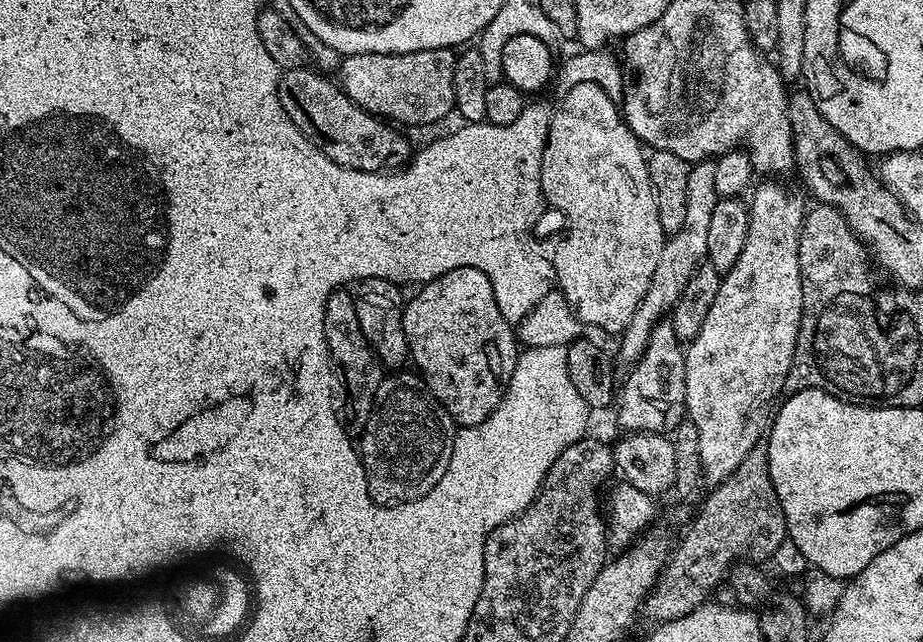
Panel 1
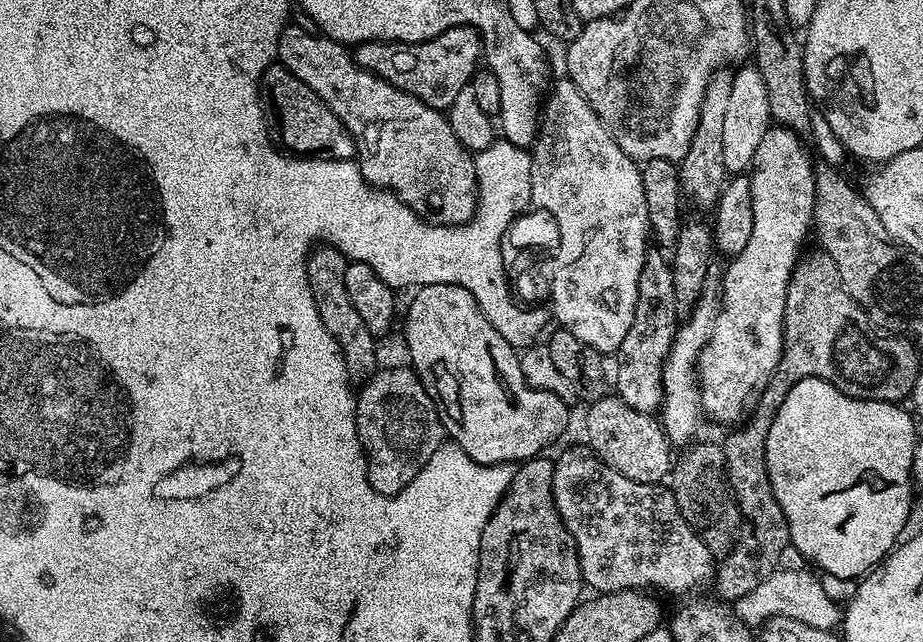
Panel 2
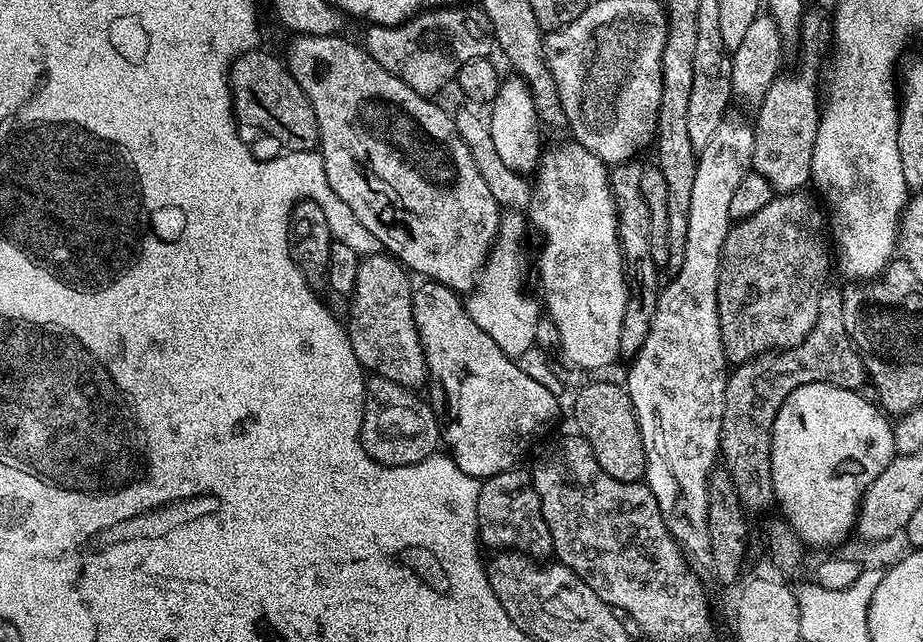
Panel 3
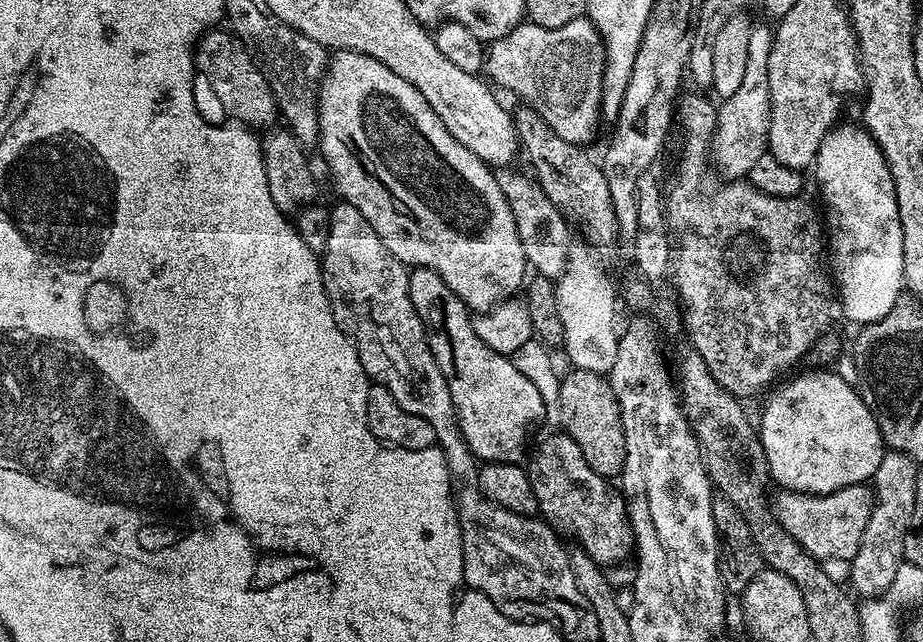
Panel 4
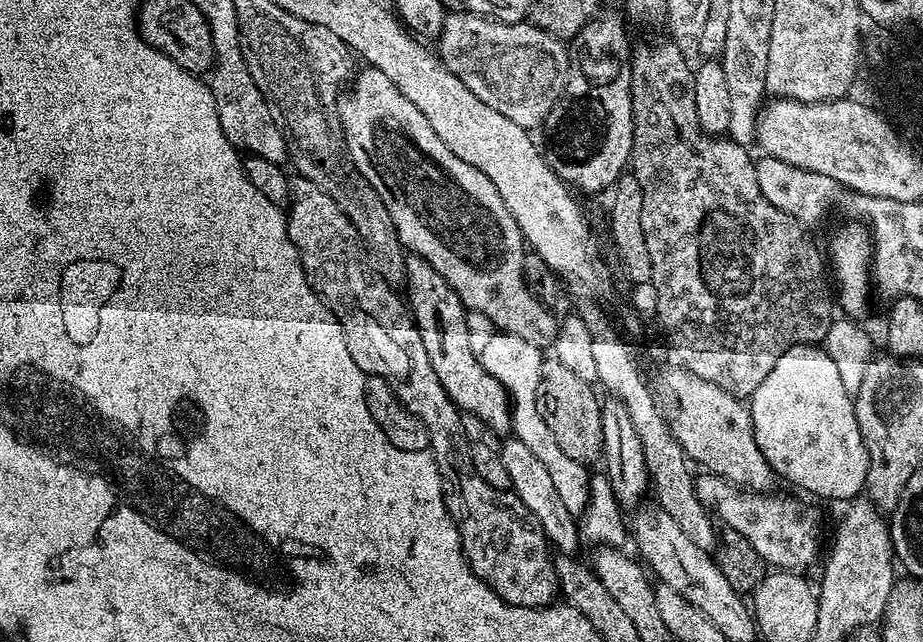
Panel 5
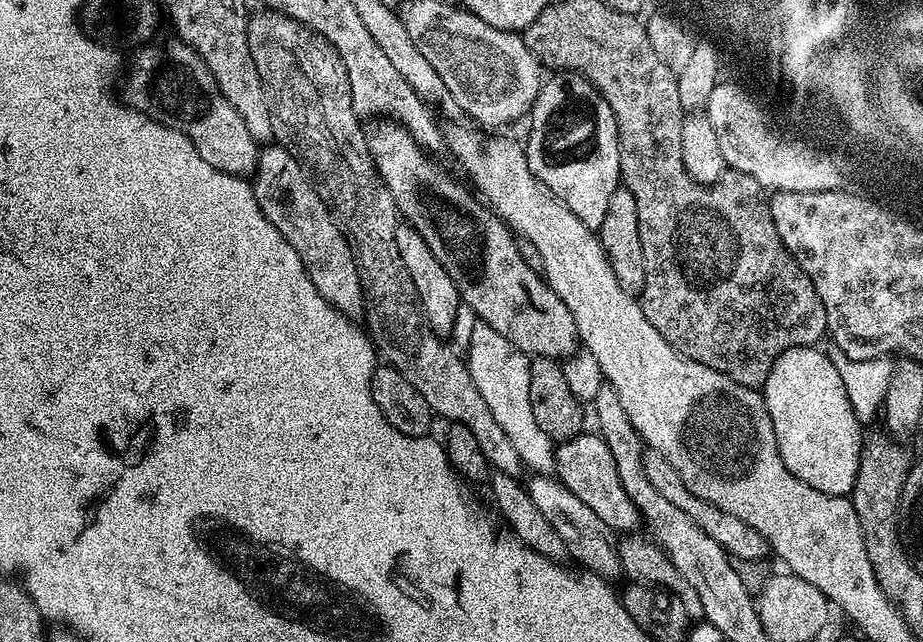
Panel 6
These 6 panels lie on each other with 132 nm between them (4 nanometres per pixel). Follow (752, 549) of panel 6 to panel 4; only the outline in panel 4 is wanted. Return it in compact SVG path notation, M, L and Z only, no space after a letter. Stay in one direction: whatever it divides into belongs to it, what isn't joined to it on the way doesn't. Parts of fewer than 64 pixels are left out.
M867 483L846 486L842 490L834 490L830 494L821 496L787 490L780 490L777 493L777 496L773 495L770 500L773 518L780 523L782 530L786 530L786 534L790 534L790 538L794 538L794 542L798 542L798 546L802 546L802 550L809 552L815 560L822 562L826 558L846 558L852 561L854 554L858 554L858 546L866 530L866 522L870 522L874 499L874 493Z

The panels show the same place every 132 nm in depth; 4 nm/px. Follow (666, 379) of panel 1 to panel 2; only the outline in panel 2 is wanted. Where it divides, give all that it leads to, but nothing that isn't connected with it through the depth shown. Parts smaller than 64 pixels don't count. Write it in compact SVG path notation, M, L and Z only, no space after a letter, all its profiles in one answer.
M660 250L649 251L648 257L644 259L638 282L638 302L634 310L634 322L630 330L626 330L626 338L622 338L622 346L615 353L616 368L614 364L612 376L618 397L634 410L648 415L657 413L663 405L663 366L678 327L672 266L665 253L663 256L656 251Z

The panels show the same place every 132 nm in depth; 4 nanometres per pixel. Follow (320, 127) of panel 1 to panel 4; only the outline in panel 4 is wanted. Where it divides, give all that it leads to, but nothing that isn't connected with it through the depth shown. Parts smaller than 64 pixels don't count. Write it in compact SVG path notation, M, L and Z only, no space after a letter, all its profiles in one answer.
M209 30L205 32L203 36L199 37L198 43L194 49L194 64L195 67L198 69L199 75L201 72L201 74L204 75L206 79L208 79L208 84L210 87L212 87L213 94L216 95L218 99L220 99L221 106L224 107L225 110L228 111L234 119L236 119L233 121L239 122L241 125L244 126L253 126L252 124L268 124L264 126L275 125L278 120L278 105L276 103L276 96L274 93L272 93L272 87L268 85L268 83L266 82L266 78L263 76L263 74L261 74L260 67L257 66L254 61L252 61L252 56L248 52L248 47L245 46L244 43L238 39L238 37L236 37L235 32L231 30L225 30L225 32L216 31L220 30Z

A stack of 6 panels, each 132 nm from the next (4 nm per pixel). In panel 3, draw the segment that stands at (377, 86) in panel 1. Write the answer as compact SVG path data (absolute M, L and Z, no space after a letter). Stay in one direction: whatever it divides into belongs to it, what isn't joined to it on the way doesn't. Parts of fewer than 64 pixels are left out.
M445 6L420 12L403 24L374 24L367 29L369 32L362 39L362 47L374 62L378 62L378 66L402 78L402 82L418 95L431 97L436 94L432 92L438 91L447 80L448 83L455 81L461 64L489 55L489 37L481 17L477 16L468 8Z

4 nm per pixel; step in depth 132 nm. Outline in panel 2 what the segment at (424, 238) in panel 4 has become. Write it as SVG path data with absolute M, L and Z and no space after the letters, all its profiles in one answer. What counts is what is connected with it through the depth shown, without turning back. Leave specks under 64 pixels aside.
M289 23L278 38L276 55L294 78L306 82L326 102L351 134L364 183L393 192L433 224L467 224L478 203L476 161L455 137L447 115L358 66L355 55L340 41L319 39Z

